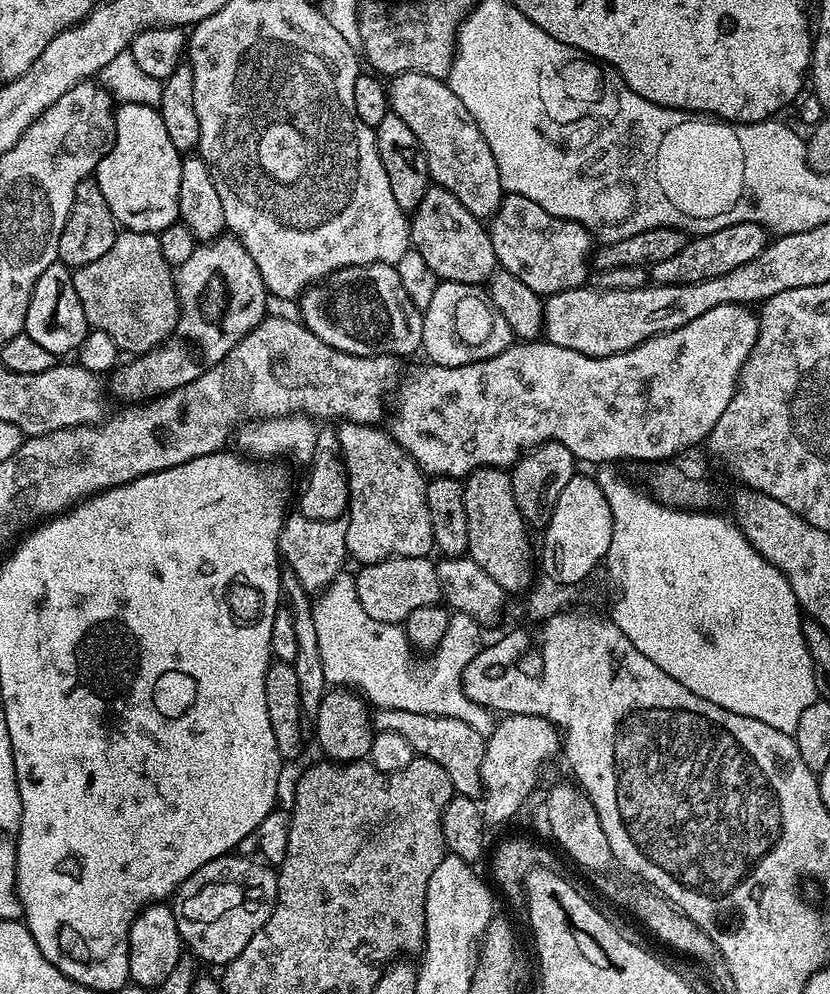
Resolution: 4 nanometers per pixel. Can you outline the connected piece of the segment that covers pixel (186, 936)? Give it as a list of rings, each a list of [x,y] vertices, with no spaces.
[[[239,854],[220,856],[190,874],[170,904],[187,951],[189,948],[198,959],[217,966],[238,958],[246,950],[246,942],[266,926],[266,918],[276,909],[276,877],[269,865]]]

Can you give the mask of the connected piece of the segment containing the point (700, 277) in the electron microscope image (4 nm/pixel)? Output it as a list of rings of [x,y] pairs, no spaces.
[[[742,222],[726,226],[717,232],[689,239],[688,245],[678,254],[651,265],[650,280],[654,284],[693,284],[726,274],[738,266],[748,264],[769,243],[770,236],[761,224]]]

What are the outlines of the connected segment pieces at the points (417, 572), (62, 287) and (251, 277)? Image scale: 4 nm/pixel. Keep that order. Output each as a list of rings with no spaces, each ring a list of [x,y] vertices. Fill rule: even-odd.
[[[391,556],[376,564],[363,565],[359,570],[361,572],[355,573],[358,602],[362,602],[362,610],[379,624],[403,625],[405,618],[418,610],[418,606],[441,603],[436,564],[428,556]]]
[[[59,262],[42,270],[42,278],[34,282],[34,288],[26,306],[23,335],[34,338],[38,346],[50,350],[57,358],[63,357],[63,352],[75,353],[90,330],[88,319],[82,310],[82,302],[78,302],[78,294],[74,290],[72,274],[73,269]]]
[[[221,234],[214,240],[197,243],[194,254],[175,269],[176,295],[180,297],[183,327],[200,332],[204,324],[196,320],[196,304],[200,308],[216,308],[216,356],[231,353],[266,318],[266,302],[270,295],[254,266],[254,258],[231,234]]]

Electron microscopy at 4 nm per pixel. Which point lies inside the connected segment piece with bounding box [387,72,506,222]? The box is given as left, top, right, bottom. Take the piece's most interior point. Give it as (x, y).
(458, 159)

